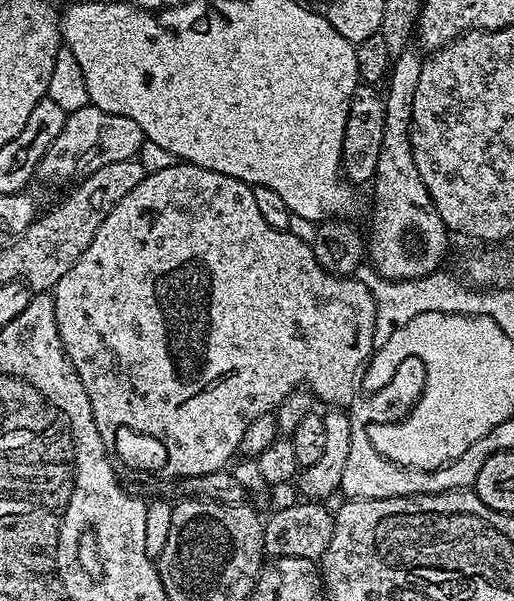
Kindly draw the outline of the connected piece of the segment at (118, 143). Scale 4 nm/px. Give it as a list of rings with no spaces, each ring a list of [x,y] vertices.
[[[93,105],[76,109],[67,114],[64,129],[44,153],[37,174],[51,179],[54,183],[66,183],[69,179],[81,181],[86,176],[96,173],[96,169],[112,165],[112,161],[128,161],[135,158],[142,143],[144,144],[144,136],[138,130],[136,121],[132,121],[132,117],[104,113],[104,109]]]

